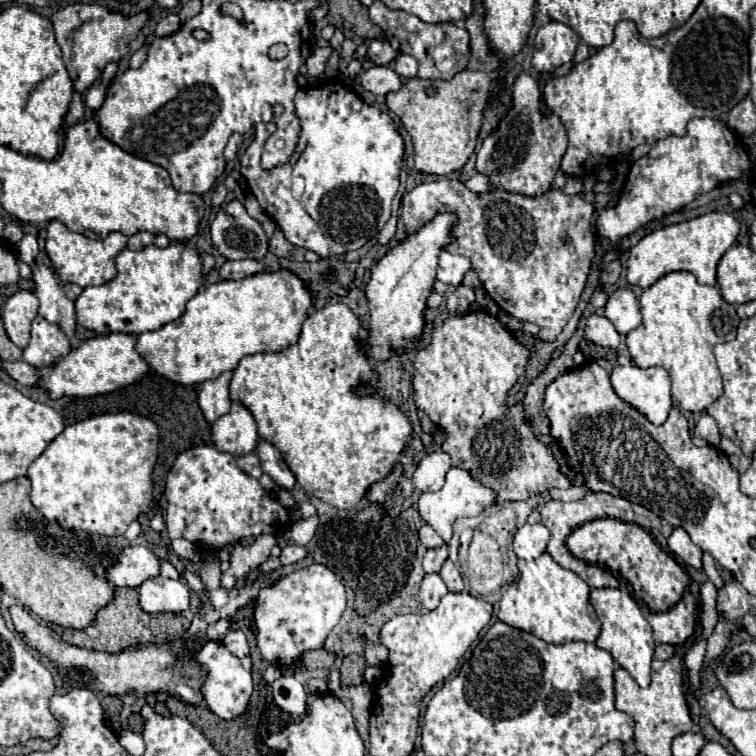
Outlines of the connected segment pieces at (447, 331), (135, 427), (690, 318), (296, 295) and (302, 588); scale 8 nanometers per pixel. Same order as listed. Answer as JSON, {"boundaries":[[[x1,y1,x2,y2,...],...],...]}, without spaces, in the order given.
{"boundaries":[[[470,312,464,316,448,316,442,324,434,324,432,340,426,348,418,350,414,356,414,402,416,408,424,410,430,420,440,426,448,438,442,450,450,454,452,466,470,470,484,486,498,492,498,502,506,500,526,500,534,494,542,494,550,488,572,486,572,476,568,476,550,450,536,440,528,422,522,418,522,406,506,408,508,390,516,384,518,376,524,372,528,362,528,350,490,314]],[[98,414,78,420,64,428,56,440,32,462,28,478,32,482,32,504,48,518,68,530,86,530,102,536,120,536,130,522,150,510,152,504,152,470,158,460,158,428,152,420,130,414]],[[670,272,662,276,656,284,652,284,644,294,640,296,640,312,642,312,642,326,632,330,626,336,626,346,630,350,630,356,636,366,650,368,660,366,670,374,672,380,672,398,690,412,702,412,712,402,716,402,722,396,722,378,714,360,714,346,720,342,730,342,736,338,736,328,740,318,736,316,736,310,732,304,728,304,718,286,702,286,696,282,696,278,690,272]],[[284,270,256,274,240,282,236,280,216,282,200,290,194,298,190,298,186,304,186,312,178,320,166,324,160,330,140,334,136,338,136,352,148,362,150,368,154,368,158,374,166,376,172,382,184,386,202,384,204,380,214,380,226,370,234,370,240,358,248,354,278,352,294,344,298,340,302,322,308,316,310,304,312,304,312,294,304,288,302,280]],[[310,564,262,588,254,608,258,648,262,656,280,668,294,664,302,652,324,646,326,636,340,622,346,610,346,588,340,578,322,564]]]}

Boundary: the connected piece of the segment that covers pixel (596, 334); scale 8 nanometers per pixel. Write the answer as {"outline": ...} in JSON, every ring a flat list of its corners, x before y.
{"outline":[[592,314,588,318,584,338,598,346,608,346,608,348,618,348,620,344,620,334,612,326,612,322,602,314]]}

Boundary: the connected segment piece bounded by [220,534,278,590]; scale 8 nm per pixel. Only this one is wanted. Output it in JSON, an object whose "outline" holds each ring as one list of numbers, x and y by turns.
{"outline":[[262,534,254,540,252,546,244,548,240,544,234,544,234,546,226,546,230,554,229,562,230,567,222,572,220,582,221,586,226,589,232,589,236,582,248,576,250,572,258,570,260,564,264,564,270,556,270,550,272,546,276,546,276,538,274,536,268,536,268,534]]}

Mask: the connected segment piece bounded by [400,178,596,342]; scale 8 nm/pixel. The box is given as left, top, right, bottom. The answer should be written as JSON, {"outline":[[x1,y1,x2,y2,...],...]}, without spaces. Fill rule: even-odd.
{"outline":[[442,178,436,182,424,182,414,190,406,192,402,198,402,222,406,226,406,236,420,232,428,220,440,212,456,214,456,224,452,226,452,242,444,250,464,256,470,260,474,272,478,274,488,296,510,316,532,322,540,326,538,338,544,342,554,342,564,330,566,322,574,314,574,308,584,290,594,252,594,234,590,230,594,206,584,202,578,194,568,196,562,190,548,190,538,198,528,198,520,194,508,194,504,190,488,190,484,194,470,192,460,180]]}

